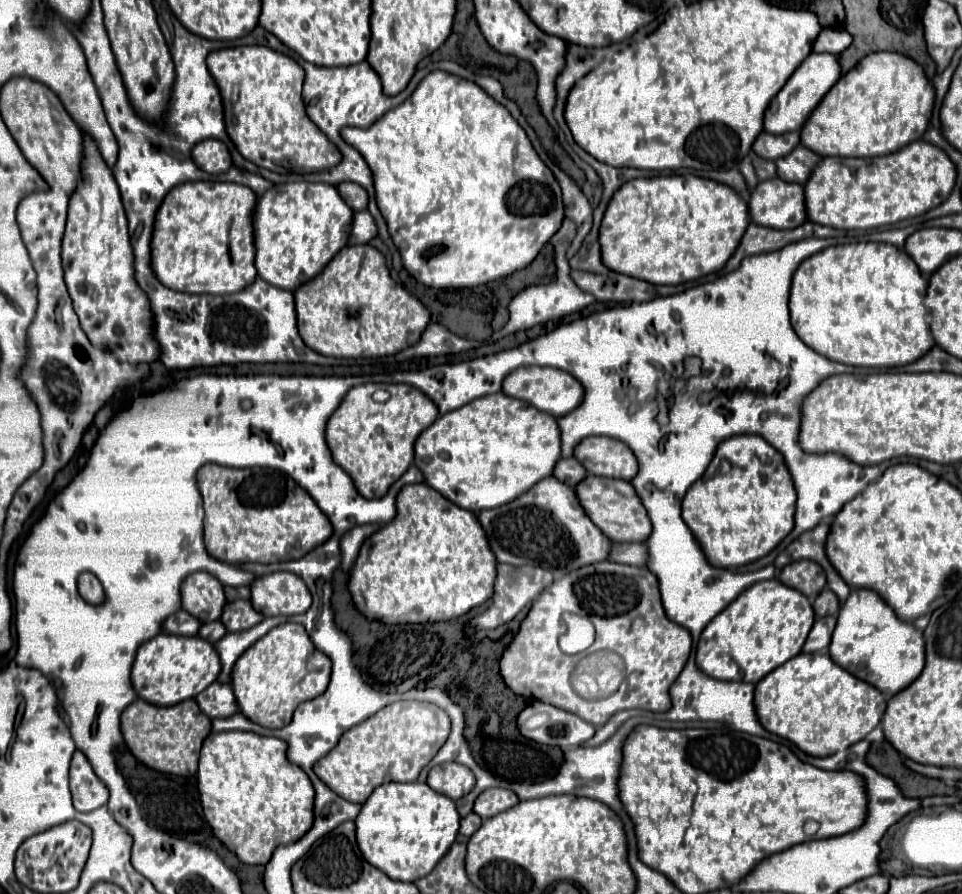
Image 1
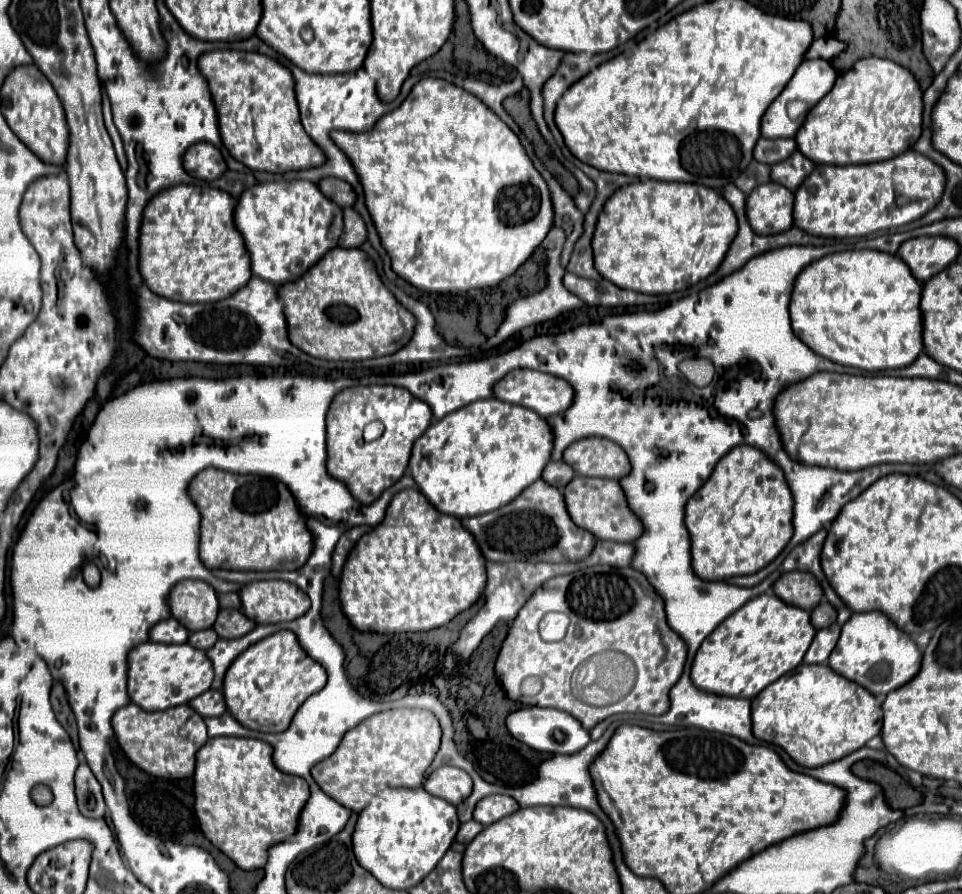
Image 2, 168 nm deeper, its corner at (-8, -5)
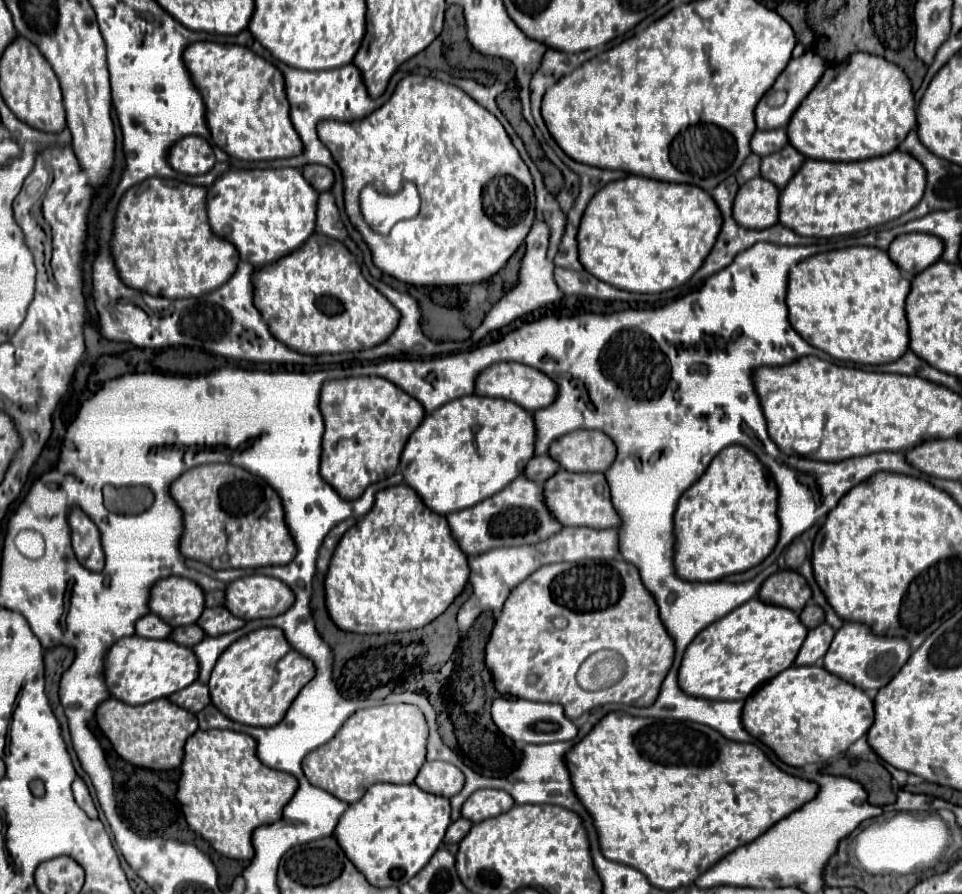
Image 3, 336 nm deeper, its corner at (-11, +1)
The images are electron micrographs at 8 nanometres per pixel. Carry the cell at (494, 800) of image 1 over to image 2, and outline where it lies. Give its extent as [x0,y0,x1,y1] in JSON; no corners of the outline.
[473,795,519,827]

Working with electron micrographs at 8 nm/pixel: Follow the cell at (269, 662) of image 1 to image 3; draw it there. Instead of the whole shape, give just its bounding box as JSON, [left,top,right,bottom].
[208,627,314,727]

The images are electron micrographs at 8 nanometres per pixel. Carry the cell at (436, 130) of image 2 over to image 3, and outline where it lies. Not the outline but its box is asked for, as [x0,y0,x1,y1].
[318,75,536,285]

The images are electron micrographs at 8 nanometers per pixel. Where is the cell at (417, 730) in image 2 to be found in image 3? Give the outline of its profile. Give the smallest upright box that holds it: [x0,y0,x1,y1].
[302,705,428,803]

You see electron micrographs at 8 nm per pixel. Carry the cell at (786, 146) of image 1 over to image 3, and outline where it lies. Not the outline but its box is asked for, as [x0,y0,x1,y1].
[752,129,788,157]

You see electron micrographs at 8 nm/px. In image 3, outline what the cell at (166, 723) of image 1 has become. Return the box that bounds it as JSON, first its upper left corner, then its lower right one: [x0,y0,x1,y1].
[96,699,198,771]

